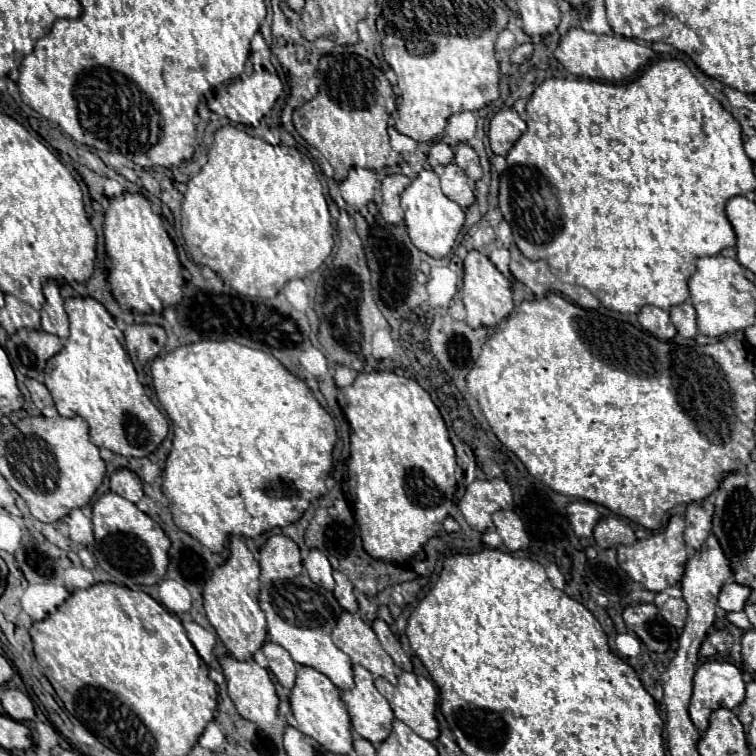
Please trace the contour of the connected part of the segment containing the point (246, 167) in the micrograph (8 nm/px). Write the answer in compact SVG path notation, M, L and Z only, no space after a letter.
M242 124L224 125L214 133L206 165L186 185L180 213L182 237L194 263L210 267L240 295L276 297L286 281L304 279L330 255L332 223L312 160L294 147L274 147L248 133Z

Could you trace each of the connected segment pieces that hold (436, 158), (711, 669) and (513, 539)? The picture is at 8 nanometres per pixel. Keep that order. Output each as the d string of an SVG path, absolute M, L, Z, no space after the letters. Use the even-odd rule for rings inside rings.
M434 143L432 149L428 151L428 163L432 167L448 165L448 163L452 163L452 159L454 159L454 153L452 153L450 145L446 145L446 143Z
M726 661L700 662L694 675L694 693L692 693L692 701L690 701L690 719L694 723L694 727L704 733L708 729L708 717L712 711L724 707L724 709L734 709L738 707L745 699L746 684L742 681L742 672L738 667L734 667L732 663ZM702 663L702 665L700 665Z
M496 511L496 513L492 513L492 521L496 525L498 535L502 537L504 545L510 549L510 552L524 549L530 545L530 537L524 529L524 523L514 511Z

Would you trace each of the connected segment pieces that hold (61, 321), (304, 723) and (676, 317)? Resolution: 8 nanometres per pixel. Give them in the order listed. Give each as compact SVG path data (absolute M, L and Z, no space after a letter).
M44 281L42 285L44 293L44 305L40 307L40 317L42 317L42 329L58 335L60 339L68 337L68 315L64 311L64 299L60 297L58 285L54 281Z
M300 665L296 673L296 683L290 691L290 709L298 721L298 729L312 739L316 739L326 751L336 755L348 755L353 749L353 737L350 733L350 716L346 705L340 701L340 691L332 681L320 671Z
M688 301L672 307L670 309L670 319L672 319L674 327L678 329L678 335L682 335L682 337L694 337L698 333L696 311Z

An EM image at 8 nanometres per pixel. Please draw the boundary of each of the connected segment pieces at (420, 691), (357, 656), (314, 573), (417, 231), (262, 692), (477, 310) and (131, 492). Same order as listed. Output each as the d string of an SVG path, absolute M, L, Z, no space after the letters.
M402 671L398 675L398 683L392 687L392 693L384 695L394 711L394 717L404 721L422 739L434 741L440 735L438 721L434 719L438 691L426 677Z
M344 611L332 629L332 641L342 649L352 663L366 667L372 675L384 677L392 685L396 683L396 665L382 649L376 633L358 615Z
M310 549L308 557L304 557L302 563L304 563L304 569L308 571L310 579L312 579L316 585L320 585L320 587L324 587L324 589L328 589L328 591L334 589L334 579L332 579L330 561L328 561L328 557L324 557L324 553L322 553L320 549Z
M432 169L420 171L404 189L400 203L404 209L404 225L412 243L434 259L446 257L464 225L464 211L460 209L460 205L456 205L442 193L438 175Z
M226 655L218 659L228 683L228 697L234 701L238 713L254 723L272 723L278 717L278 695L274 691L274 683L266 669L262 669L254 659L250 661L236 661L234 657Z
M468 251L464 259L464 279L462 279L462 303L466 309L466 323L472 329L480 325L494 327L514 309L510 281L490 263L490 259L480 251Z
M116 469L110 475L110 491L118 493L120 497L124 497L124 499L128 499L132 503L138 503L144 497L144 493L142 493L142 481L130 469Z

